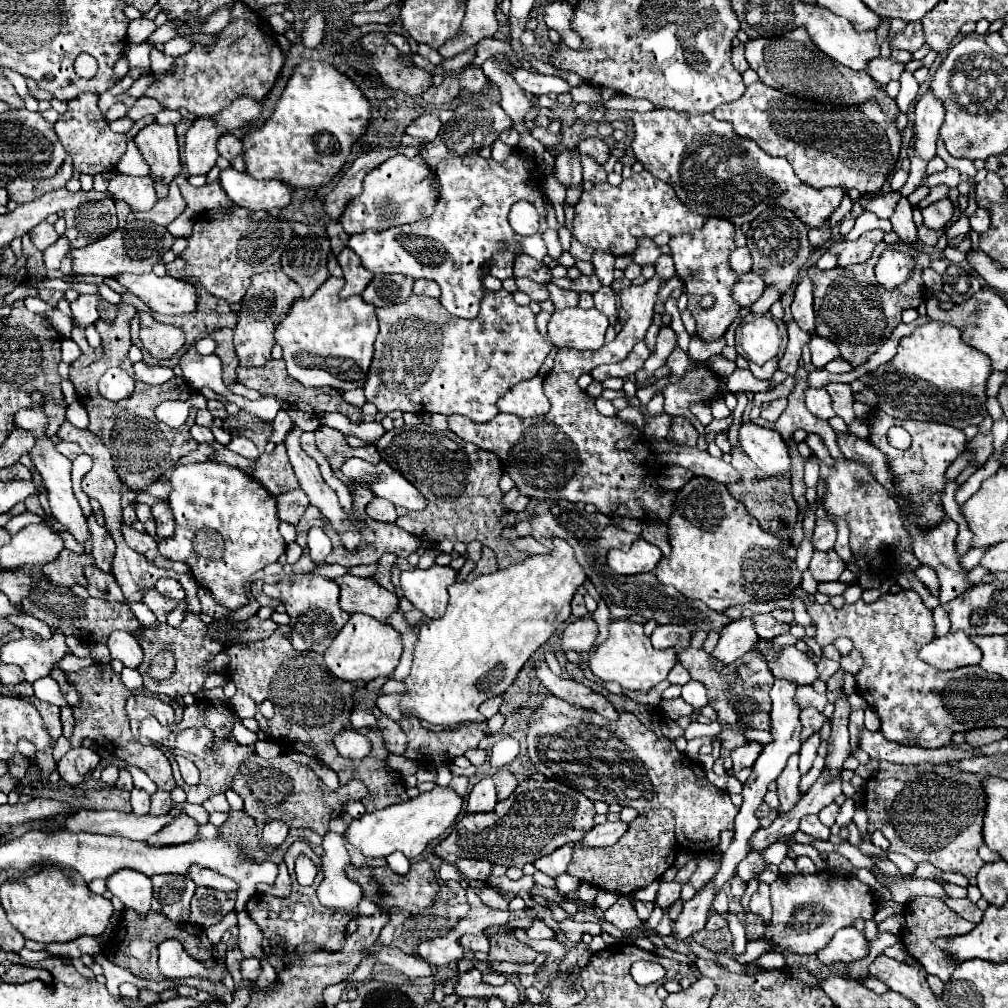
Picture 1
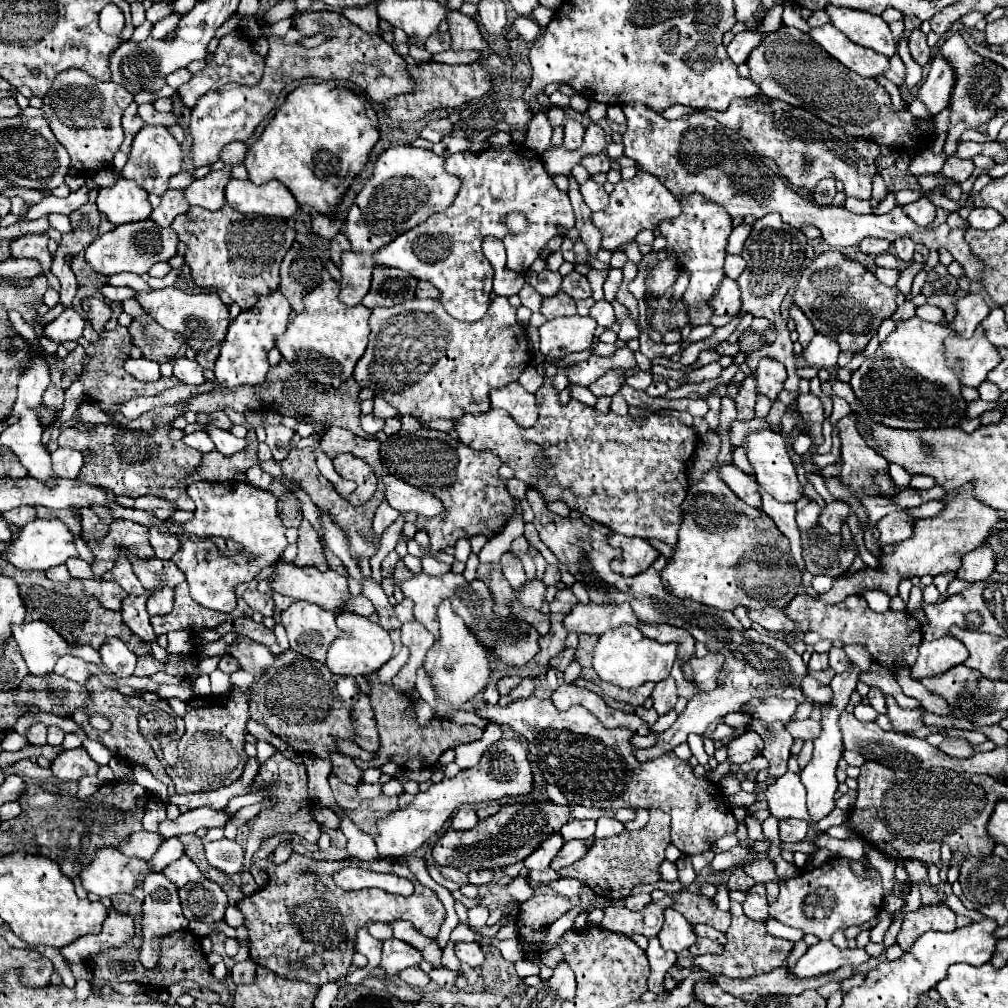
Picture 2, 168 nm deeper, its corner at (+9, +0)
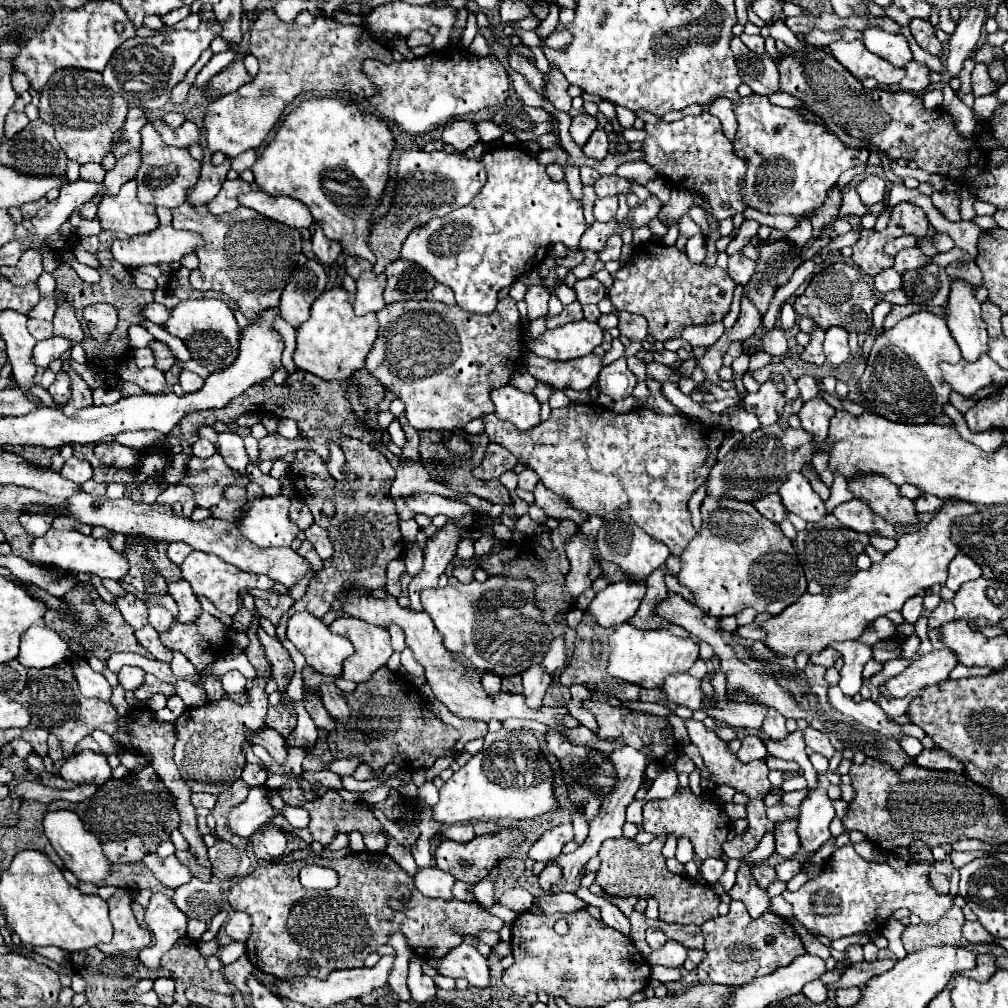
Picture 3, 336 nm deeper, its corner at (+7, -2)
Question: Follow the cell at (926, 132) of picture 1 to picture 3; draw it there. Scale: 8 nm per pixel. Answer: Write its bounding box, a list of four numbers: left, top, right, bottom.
[945,9,985,79]

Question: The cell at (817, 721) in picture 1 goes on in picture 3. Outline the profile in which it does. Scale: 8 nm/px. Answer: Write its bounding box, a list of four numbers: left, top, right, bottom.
[803,727,835,759]

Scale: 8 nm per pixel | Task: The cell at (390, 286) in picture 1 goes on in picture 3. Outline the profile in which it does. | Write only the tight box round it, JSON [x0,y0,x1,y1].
[383,259,437,305]

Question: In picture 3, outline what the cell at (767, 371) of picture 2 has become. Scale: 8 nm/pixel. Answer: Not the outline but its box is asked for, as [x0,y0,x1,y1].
[745,377,785,425]

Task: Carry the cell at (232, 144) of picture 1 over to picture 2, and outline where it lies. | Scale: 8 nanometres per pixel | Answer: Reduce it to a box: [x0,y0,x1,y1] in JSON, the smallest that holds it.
[221,141,247,167]

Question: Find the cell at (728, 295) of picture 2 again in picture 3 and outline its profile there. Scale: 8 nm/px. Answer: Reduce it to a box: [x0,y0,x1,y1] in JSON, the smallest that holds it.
[611,243,735,341]

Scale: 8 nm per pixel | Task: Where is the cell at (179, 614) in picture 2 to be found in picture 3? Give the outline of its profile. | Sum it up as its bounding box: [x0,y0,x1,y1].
[159,611,227,673]

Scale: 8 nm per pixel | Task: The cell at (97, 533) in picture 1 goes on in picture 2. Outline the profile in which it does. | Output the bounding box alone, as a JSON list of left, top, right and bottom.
[103,557,147,597]

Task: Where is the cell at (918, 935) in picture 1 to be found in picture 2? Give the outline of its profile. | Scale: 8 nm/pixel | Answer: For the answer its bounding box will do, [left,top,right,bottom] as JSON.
[897,905,957,951]

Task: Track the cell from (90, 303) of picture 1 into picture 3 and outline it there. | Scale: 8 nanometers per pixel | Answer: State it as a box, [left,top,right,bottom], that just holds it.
[33,335,71,367]

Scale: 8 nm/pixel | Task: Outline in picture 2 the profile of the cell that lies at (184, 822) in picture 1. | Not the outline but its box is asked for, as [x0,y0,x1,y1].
[117,831,163,859]

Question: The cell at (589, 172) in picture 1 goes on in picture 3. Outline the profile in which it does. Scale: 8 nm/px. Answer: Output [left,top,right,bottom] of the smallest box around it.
[593,197,617,221]

